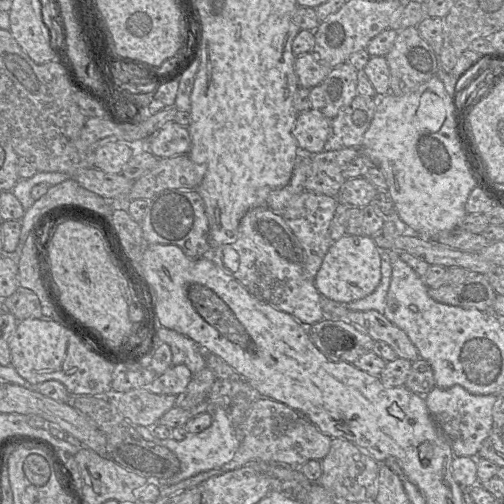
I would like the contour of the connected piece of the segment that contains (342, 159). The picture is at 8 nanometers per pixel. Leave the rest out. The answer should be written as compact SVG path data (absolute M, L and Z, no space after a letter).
M347 147L313 154L310 175L305 181L305 190L336 197L346 181L343 170L359 154L360 149Z

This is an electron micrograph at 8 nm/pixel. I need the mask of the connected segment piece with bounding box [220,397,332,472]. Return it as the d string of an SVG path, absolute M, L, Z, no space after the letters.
M254 397L242 423L238 449L233 459L220 469L222 472L226 472L256 461L275 461L300 467L309 460L321 461L330 450L331 439L305 416L286 404L271 398Z

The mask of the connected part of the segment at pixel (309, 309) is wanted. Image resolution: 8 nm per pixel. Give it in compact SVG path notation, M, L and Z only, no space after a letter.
M267 206L250 209L242 217L237 236L229 244L239 255L239 266L236 271L228 268L224 258L225 246L228 244L220 245L208 256L251 294L292 315L302 324L313 325L325 318L321 307L322 295L304 267L303 248L281 214Z

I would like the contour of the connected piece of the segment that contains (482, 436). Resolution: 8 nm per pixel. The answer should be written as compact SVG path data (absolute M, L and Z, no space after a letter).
M462 386L434 387L424 396L427 409L449 441L454 456L476 458L483 441L489 436L493 425L493 408L500 395L471 394Z

